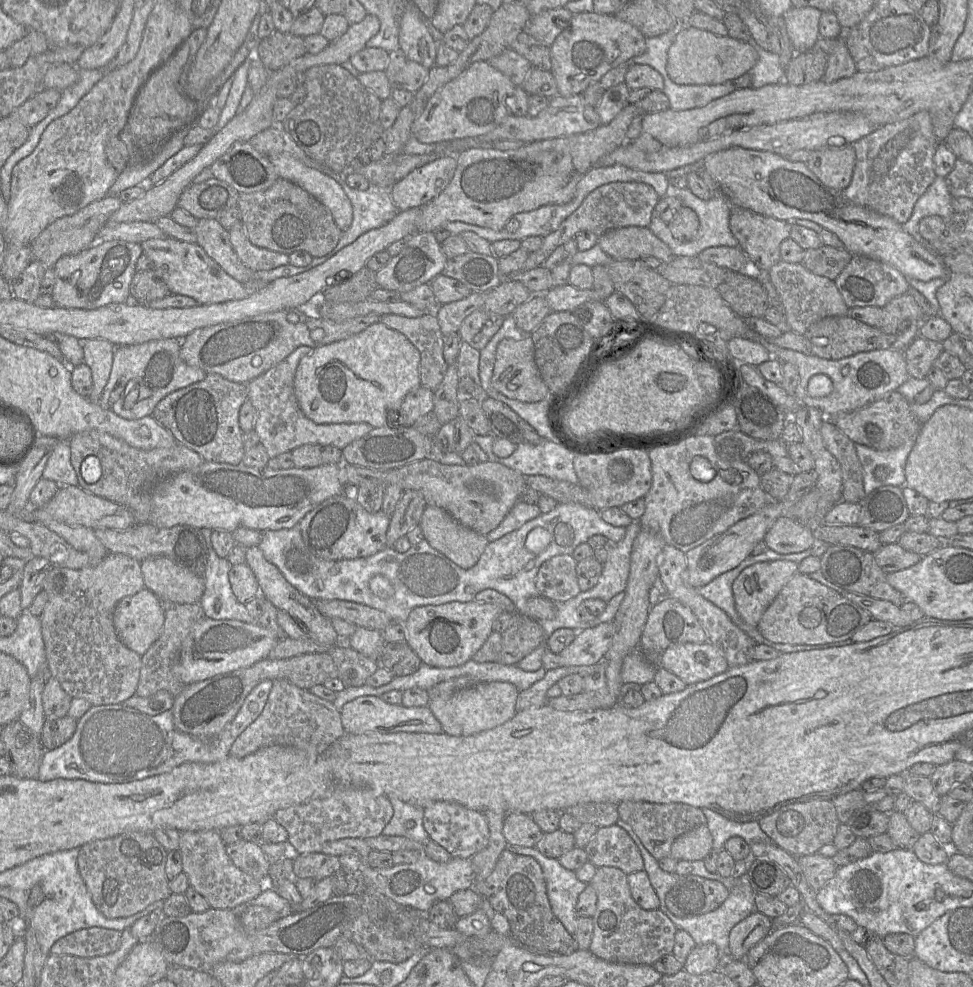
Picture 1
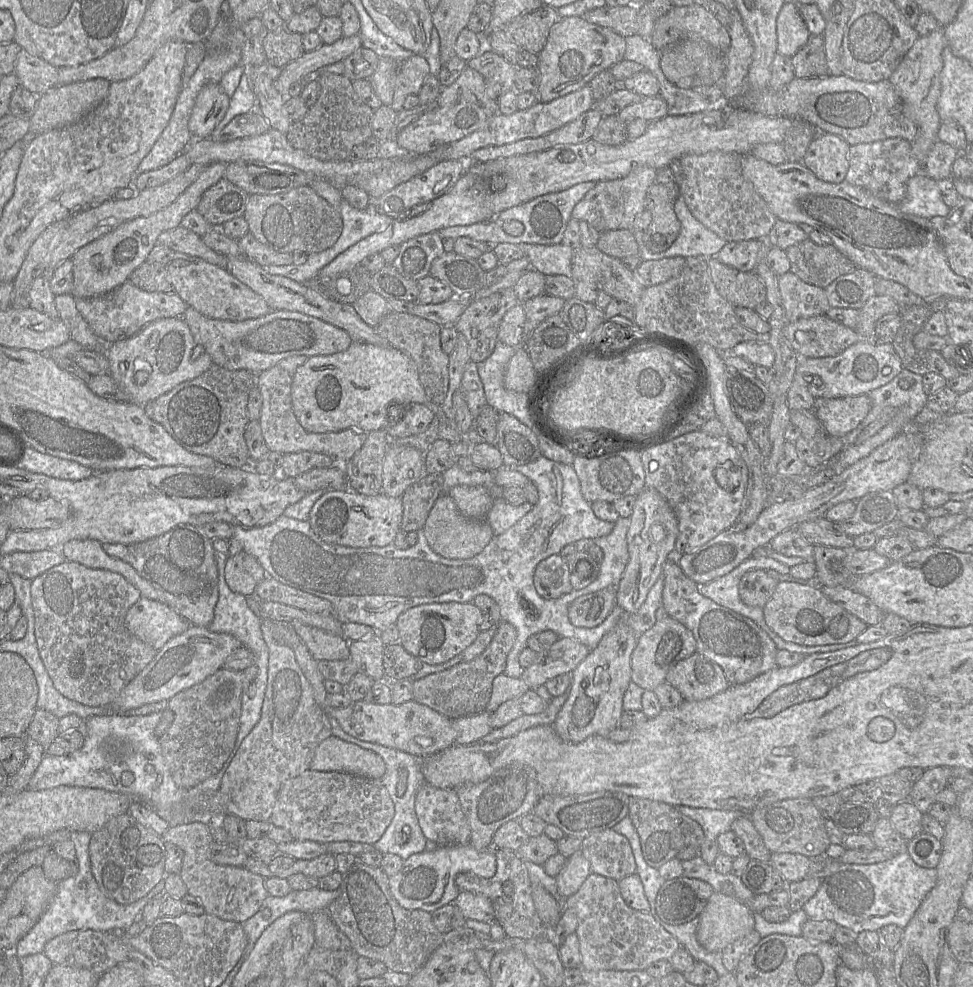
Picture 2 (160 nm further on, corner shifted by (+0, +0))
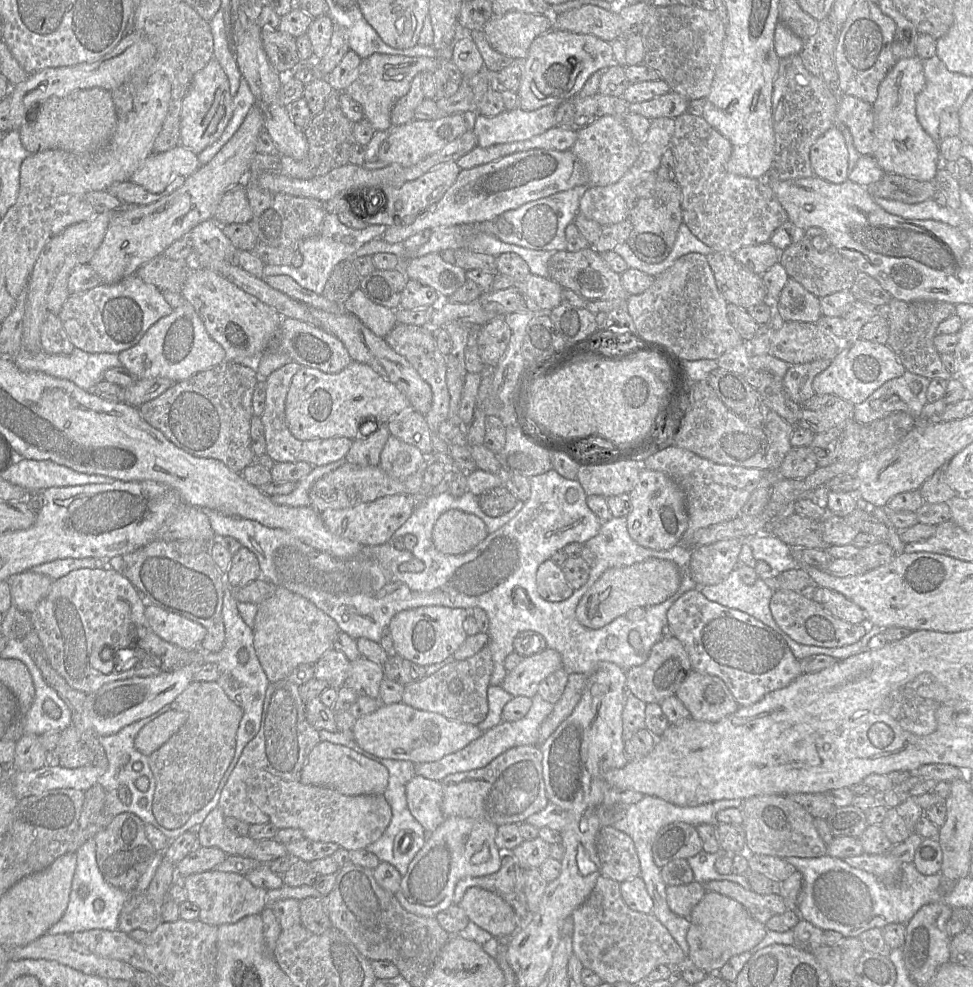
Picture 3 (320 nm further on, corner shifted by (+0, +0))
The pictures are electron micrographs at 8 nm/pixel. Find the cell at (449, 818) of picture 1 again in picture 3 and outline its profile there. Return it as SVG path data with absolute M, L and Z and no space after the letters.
M415 775L406 784L406 797L411 814L427 835L445 820L441 809L443 789L440 781Z

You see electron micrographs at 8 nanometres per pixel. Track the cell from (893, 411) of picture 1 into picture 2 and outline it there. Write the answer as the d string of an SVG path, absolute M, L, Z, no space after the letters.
M867 394L838 398L815 398L812 411L825 433L844 437L867 416L871 402Z

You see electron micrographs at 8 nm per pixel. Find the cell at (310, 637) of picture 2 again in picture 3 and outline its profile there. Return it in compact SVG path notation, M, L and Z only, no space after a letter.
M332 648L314 664L315 678L326 681L329 687L340 688L348 678L350 663L342 652Z

